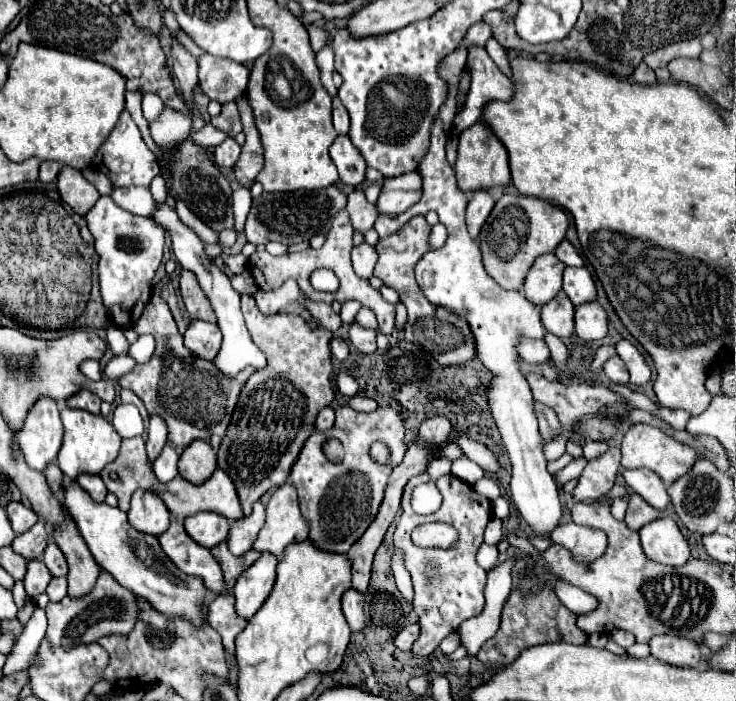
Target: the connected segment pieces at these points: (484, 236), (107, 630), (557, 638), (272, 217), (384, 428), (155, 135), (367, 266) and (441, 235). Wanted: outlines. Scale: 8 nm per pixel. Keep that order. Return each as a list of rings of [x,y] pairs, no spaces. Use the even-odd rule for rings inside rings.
[[[505,194],[497,200],[479,234],[479,246],[487,274],[505,290],[521,290],[525,274],[533,266],[535,258],[553,252],[565,238],[567,228],[569,218],[561,206],[531,196]]]
[[[101,570],[99,578],[93,586],[93,590],[85,596],[73,598],[65,596],[61,602],[49,602],[45,612],[49,618],[49,628],[47,628],[47,642],[55,648],[71,648],[79,644],[93,644],[103,636],[109,634],[129,634],[139,620],[139,606],[137,606],[137,596],[117,584],[117,580],[107,572]]]
[[[543,586],[541,590],[535,590],[531,594],[523,594],[519,588],[513,588],[503,606],[503,618],[501,618],[499,632],[481,646],[481,650],[477,652],[477,658],[485,664],[507,666],[515,662],[515,656],[519,652],[531,646],[549,644],[549,642],[587,644],[587,634],[581,632],[575,622],[577,622],[577,616],[559,602],[559,598],[549,586]]]
[[[329,186],[323,190],[313,192],[287,192],[287,194],[269,194],[263,192],[259,198],[253,198],[251,212],[245,222],[245,236],[247,242],[259,246],[269,240],[283,242],[289,246],[309,242],[315,234],[325,234],[331,228],[331,220],[337,214],[337,210],[345,208],[347,196],[337,188]]]
[[[339,406],[335,408],[335,428],[325,434],[313,432],[313,436],[309,436],[305,448],[301,450],[301,456],[297,458],[297,464],[293,466],[293,472],[289,474],[289,482],[297,488],[301,512],[309,520],[309,538],[321,550],[349,552],[351,544],[355,544],[375,520],[383,502],[389,474],[393,466],[401,464],[405,456],[407,446],[403,438],[405,424],[401,414],[393,408],[381,406],[367,414],[357,412],[349,406]],[[329,438],[337,438],[345,448],[345,458],[339,464],[331,462],[321,448]],[[375,440],[381,440],[391,448],[389,464],[377,464],[369,456],[369,448]]]
[[[163,108],[157,120],[149,122],[151,138],[157,146],[173,150],[191,132],[191,118],[173,108]]]
[[[367,242],[355,246],[351,252],[351,258],[353,258],[353,268],[355,268],[357,276],[361,276],[361,278],[373,276],[373,268],[377,262],[377,252],[373,246],[369,246]]]
[[[435,224],[433,230],[431,230],[431,236],[429,236],[429,244],[433,244],[435,248],[441,248],[447,240],[447,228],[443,224]]]

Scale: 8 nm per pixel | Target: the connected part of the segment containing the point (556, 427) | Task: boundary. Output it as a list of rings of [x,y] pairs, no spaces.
[[[535,402],[535,416],[539,420],[539,432],[545,440],[553,440],[561,434],[561,424],[557,420],[557,414],[549,408],[549,406],[543,406],[539,402]]]

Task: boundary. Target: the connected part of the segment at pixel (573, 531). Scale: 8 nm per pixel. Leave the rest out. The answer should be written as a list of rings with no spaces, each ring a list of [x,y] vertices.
[[[575,522],[557,526],[549,538],[555,544],[565,546],[575,560],[581,560],[585,564],[597,560],[607,548],[607,536],[601,530],[579,526]]]

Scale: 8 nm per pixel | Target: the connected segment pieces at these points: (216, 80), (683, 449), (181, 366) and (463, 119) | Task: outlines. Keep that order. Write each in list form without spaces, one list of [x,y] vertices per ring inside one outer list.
[[[205,54],[199,58],[199,86],[203,94],[221,104],[245,94],[251,70],[229,58]]]
[[[635,424],[633,428],[629,428],[625,432],[623,442],[621,442],[621,452],[623,452],[621,466],[625,470],[649,468],[649,470],[657,472],[665,484],[673,484],[677,478],[685,476],[695,466],[695,462],[699,460],[699,454],[691,446],[681,444],[675,438],[663,434],[659,428],[653,428],[647,424]]]
[[[153,294],[133,330],[137,334],[153,334],[157,346],[147,364],[137,364],[129,374],[119,378],[119,386],[133,390],[143,400],[149,414],[159,414],[167,422],[169,442],[173,442],[175,446],[187,448],[193,440],[207,440],[211,434],[223,436],[241,392],[241,384],[245,384],[255,368],[245,368],[245,372],[241,372],[237,380],[225,380],[225,376],[221,376],[221,372],[213,368],[213,362],[197,360],[183,346],[183,336],[177,330],[169,306],[159,294]]]
[[[469,48],[467,62],[473,80],[465,108],[461,110],[461,114],[455,116],[453,128],[457,134],[479,120],[485,104],[493,100],[509,102],[515,96],[513,82],[495,66],[495,62],[489,58],[485,48]]]

